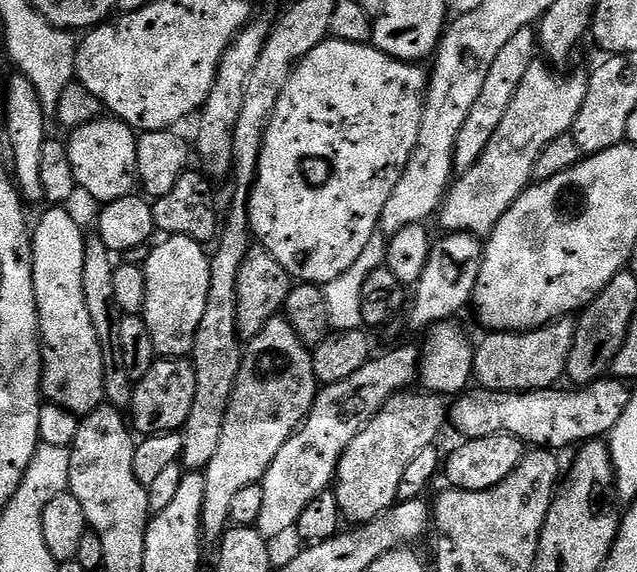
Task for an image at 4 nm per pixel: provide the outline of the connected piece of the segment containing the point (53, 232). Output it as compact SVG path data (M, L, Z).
M51 207L46 210L48 213L40 219L39 222L34 222L33 232L30 234L31 238L31 254L33 255L33 287L37 295L37 311L39 312L39 339L41 348L43 350L43 384L41 386L41 393L50 404L61 407L65 411L74 413L76 417L82 419L91 413L97 406L104 404L105 398L103 395L103 360L101 359L101 347L97 343L97 333L93 331L93 323L89 319L89 307L85 307L85 291L83 290L83 280L81 279L81 271L83 270L84 263L84 247L85 232L70 217L66 212L68 211L63 207Z

